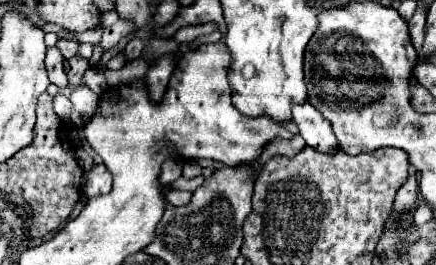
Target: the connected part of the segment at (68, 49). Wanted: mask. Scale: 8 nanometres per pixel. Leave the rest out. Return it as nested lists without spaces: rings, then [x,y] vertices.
[[[61,38],[61,40],[57,42],[57,48],[61,50],[63,58],[65,58],[65,60],[69,60],[71,56],[75,56],[75,54],[77,54],[79,44],[77,44],[77,42],[73,42],[73,40],[65,40],[65,38]]]

